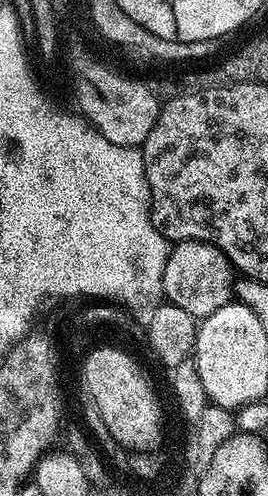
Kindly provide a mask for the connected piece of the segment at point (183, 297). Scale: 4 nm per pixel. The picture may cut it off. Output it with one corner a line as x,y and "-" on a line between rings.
181,239
169,250
166,273
162,273
158,283
164,286
163,298
167,302
186,309
197,321
222,309
222,305
234,299
234,268
226,253
213,243
197,239

